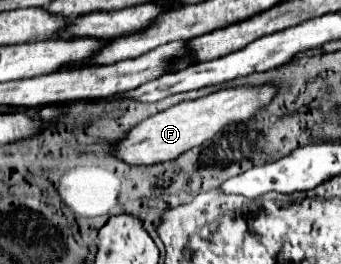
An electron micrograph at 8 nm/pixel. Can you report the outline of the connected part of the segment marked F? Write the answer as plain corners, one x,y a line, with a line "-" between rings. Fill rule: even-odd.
274,83
244,85
244,87
220,89
216,93
210,93
206,97
200,97
194,101
182,101
166,111
156,113
154,117
142,121
140,125
136,125
128,133
128,137
124,137
116,145
114,155
130,165
154,165
154,163
162,163
162,161
172,161
172,157
178,157
184,151
202,145
206,139
212,139
228,123
250,121
252,117
256,117
256,113
260,109
268,107
274,101
278,91
280,91
280,87

